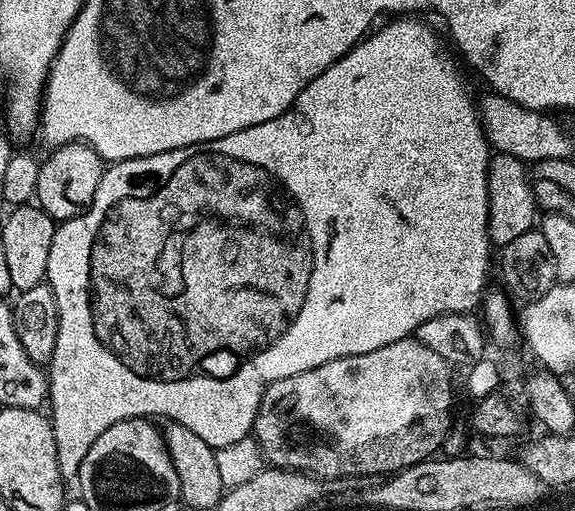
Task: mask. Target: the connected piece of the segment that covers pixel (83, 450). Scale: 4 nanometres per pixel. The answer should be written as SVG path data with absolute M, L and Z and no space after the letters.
M396 17L385 25L381 31L373 30L363 41L351 47L348 52L330 69L323 71L298 97L291 107L270 121L262 121L262 125L254 125L246 129L238 129L238 133L230 133L230 137L218 137L210 145L198 147L183 147L170 149L166 153L154 153L137 159L121 159L113 162L98 181L98 189L94 193L94 201L84 210L84 214L76 215L73 219L63 220L54 233L54 241L50 241L50 261L46 282L52 288L54 301L58 305L58 341L54 345L51 363L47 364L48 377L47 402L52 403L50 422L54 433L54 445L58 453L58 469L66 481L72 481L79 476L82 457L90 453L90 445L110 429L118 421L127 419L143 419L165 415L165 420L181 423L190 429L190 433L198 433L206 445L214 449L234 445L234 441L249 438L256 414L260 408L266 389L274 381L282 381L282 377L294 377L294 373L306 373L306 369L314 369L318 365L326 365L326 361L334 361L338 357L370 353L370 349L382 349L382 345L390 345L399 339L407 339L422 325L422 321L430 321L430 317L439 315L462 315L472 313L481 306L482 296L489 286L488 262L493 262L494 251L488 242L488 160L490 148L488 138L484 135L484 127L480 124L480 112L477 104L472 103L472 95L456 68L456 63L444 52L444 43L436 36L436 31L428 23L423 23L420 17Z

